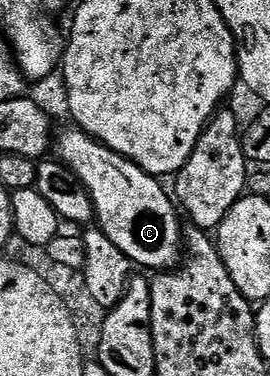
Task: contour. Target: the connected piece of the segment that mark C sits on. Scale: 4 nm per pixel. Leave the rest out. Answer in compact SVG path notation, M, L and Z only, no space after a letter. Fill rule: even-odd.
M76 127L56 134L55 153L88 191L96 224L134 266L168 271L182 260L183 223L177 219L179 209L174 198L165 194L158 178Z

